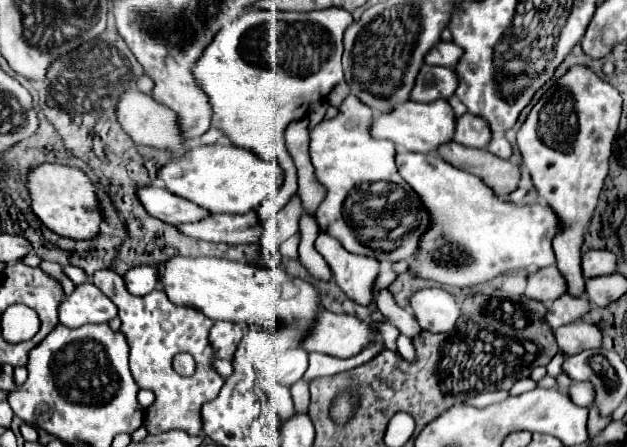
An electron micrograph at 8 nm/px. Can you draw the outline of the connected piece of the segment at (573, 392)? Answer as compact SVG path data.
M573 382L569 386L569 398L577 406L591 406L591 396L593 396L593 388L587 382Z

